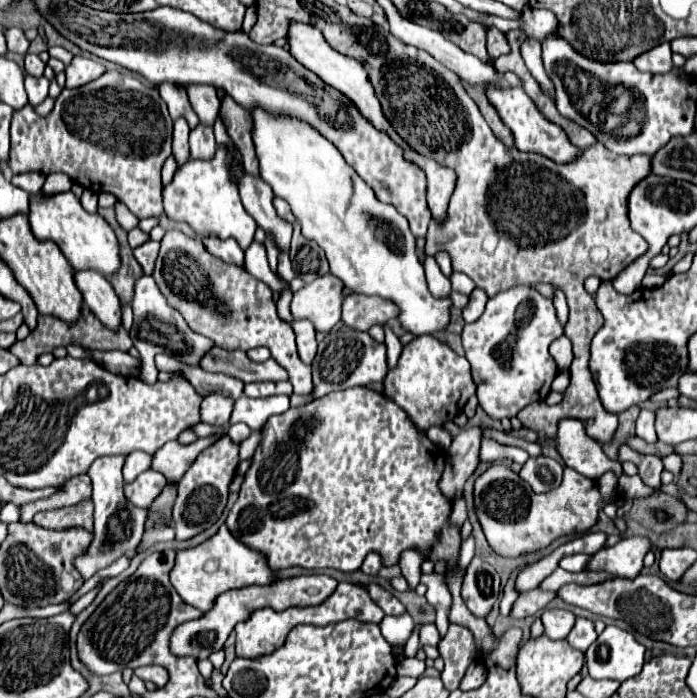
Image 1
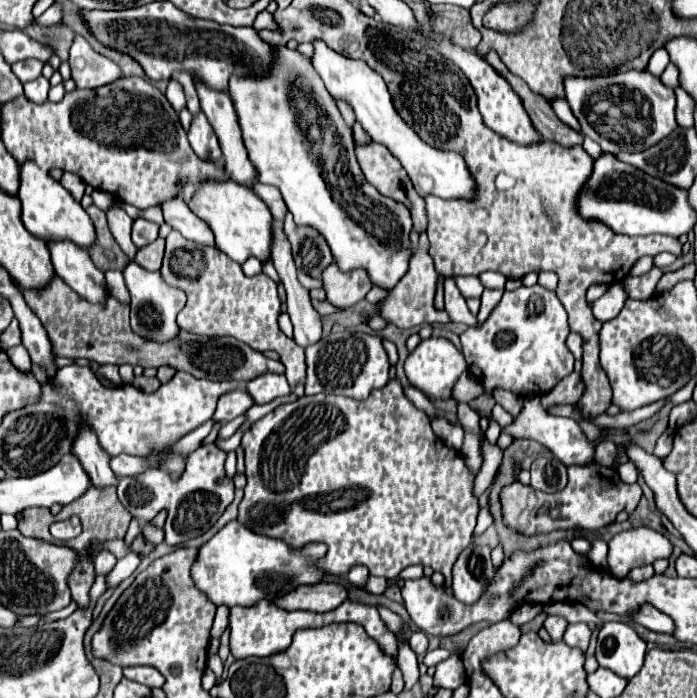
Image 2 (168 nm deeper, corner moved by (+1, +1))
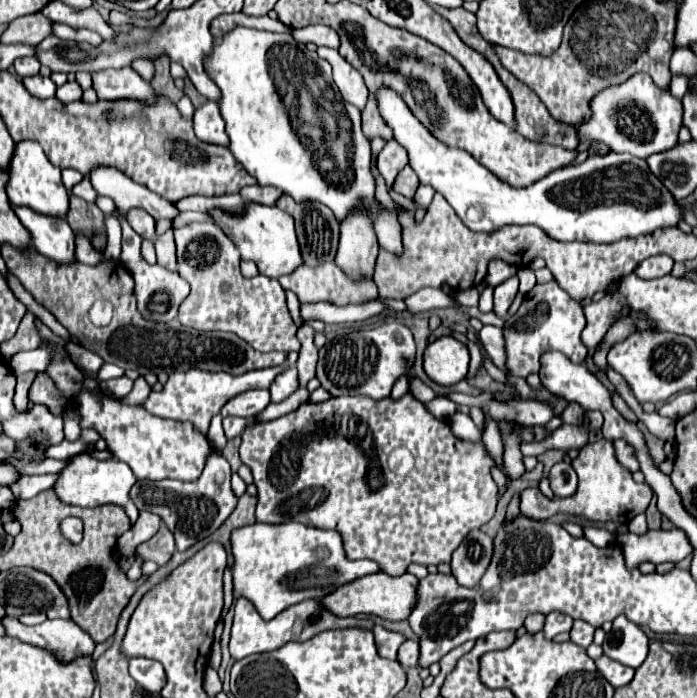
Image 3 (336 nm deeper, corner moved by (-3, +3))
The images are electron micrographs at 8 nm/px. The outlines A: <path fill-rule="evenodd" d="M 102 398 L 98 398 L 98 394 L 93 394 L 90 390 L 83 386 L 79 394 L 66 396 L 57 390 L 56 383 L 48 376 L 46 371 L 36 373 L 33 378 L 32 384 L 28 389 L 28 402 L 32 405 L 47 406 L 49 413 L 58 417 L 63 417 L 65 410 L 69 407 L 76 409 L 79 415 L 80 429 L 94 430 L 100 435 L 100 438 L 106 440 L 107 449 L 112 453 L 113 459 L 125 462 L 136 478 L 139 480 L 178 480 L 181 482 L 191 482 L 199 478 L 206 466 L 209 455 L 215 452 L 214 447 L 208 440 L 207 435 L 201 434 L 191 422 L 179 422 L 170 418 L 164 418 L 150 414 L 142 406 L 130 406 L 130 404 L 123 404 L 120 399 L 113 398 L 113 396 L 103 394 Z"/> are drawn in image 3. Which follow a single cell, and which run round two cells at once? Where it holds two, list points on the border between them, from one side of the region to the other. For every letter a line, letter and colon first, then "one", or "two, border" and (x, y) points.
A: one

